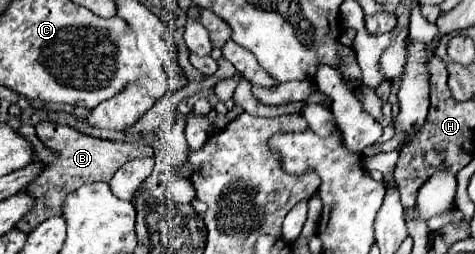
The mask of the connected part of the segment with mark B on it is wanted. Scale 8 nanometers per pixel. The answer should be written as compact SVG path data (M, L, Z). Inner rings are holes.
M52 120L38 122L36 124L36 134L48 148L56 150L60 156L58 156L56 162L44 164L42 174L26 188L36 198L36 206L16 226L18 230L24 230L24 232L32 232L46 218L62 214L62 206L64 206L66 196L70 192L74 192L76 188L80 188L82 182L110 182L110 178L116 174L116 170L122 168L126 162L130 162L134 158L144 158L146 154L154 156L154 148L152 146L126 142L126 140L94 138L94 136L88 136L84 132L74 130L68 124L52 122Z

